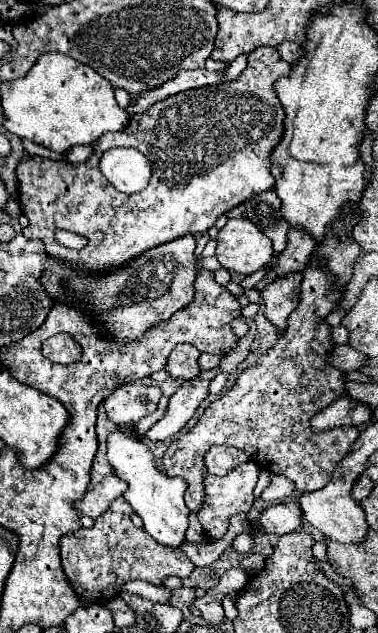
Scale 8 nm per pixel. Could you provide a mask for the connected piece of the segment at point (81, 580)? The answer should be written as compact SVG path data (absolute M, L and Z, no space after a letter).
M116 498L110 508L96 518L92 528L80 528L78 532L62 536L60 556L64 574L78 598L86 604L110 602L122 592L128 580L146 580L160 586L168 576L188 578L194 570L194 564L180 548L164 548L142 528L136 528L130 520L132 514L132 506L124 498Z

